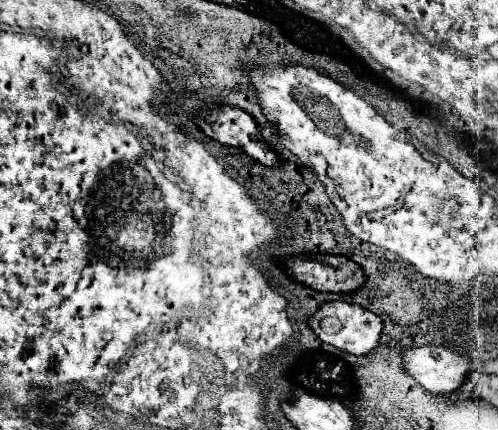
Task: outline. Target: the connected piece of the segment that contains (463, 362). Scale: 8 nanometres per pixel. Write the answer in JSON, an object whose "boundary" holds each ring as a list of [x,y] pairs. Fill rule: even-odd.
{"boundary":[[[422,345],[402,353],[402,369],[430,393],[452,393],[470,371],[470,361],[444,347]]]}

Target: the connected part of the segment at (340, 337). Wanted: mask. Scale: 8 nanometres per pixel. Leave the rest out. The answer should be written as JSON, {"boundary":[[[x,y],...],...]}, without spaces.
{"boundary":[[[346,301],[324,303],[312,317],[308,317],[308,325],[324,343],[334,345],[352,355],[366,355],[368,351],[372,351],[378,345],[382,333],[382,321],[378,315]]]}

